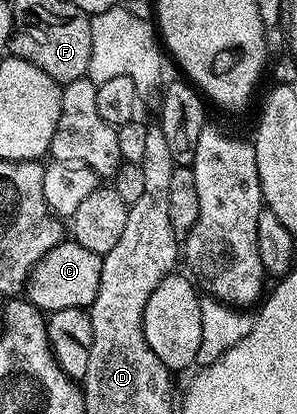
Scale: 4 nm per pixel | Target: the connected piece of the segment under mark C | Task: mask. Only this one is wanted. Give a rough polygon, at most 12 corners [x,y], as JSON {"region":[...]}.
{"region":[[59,242],[31,269],[37,309],[90,308],[102,257]]}

